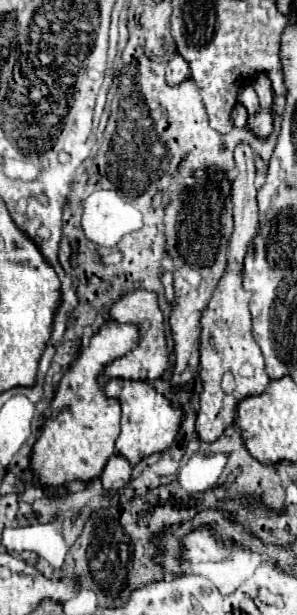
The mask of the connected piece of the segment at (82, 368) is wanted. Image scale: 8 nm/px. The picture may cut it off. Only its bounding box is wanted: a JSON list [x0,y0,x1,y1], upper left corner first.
[30,322,138,490]

